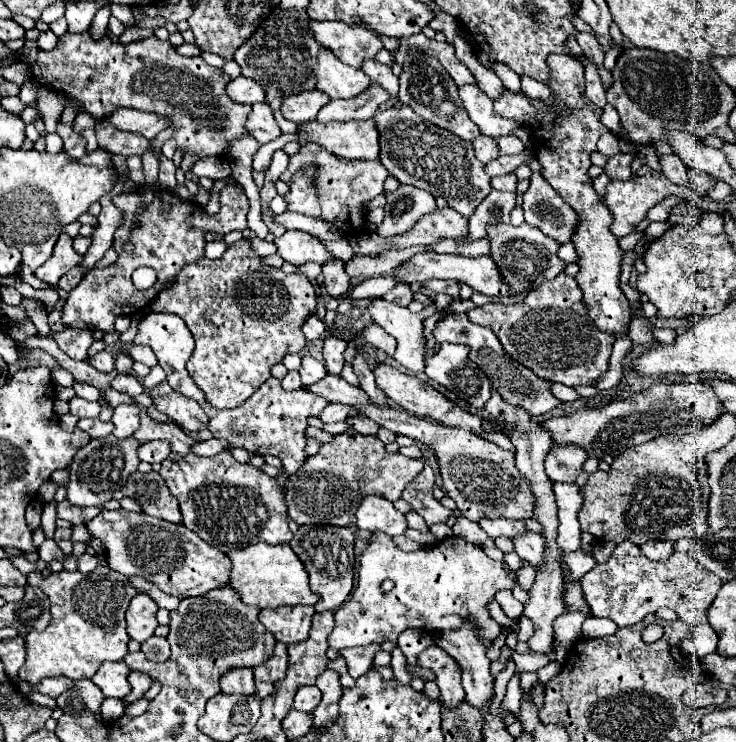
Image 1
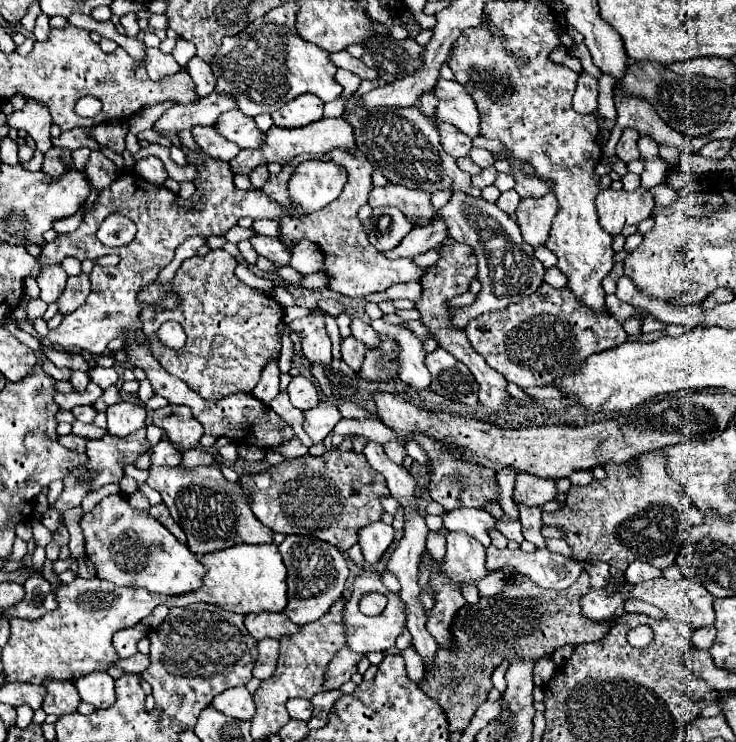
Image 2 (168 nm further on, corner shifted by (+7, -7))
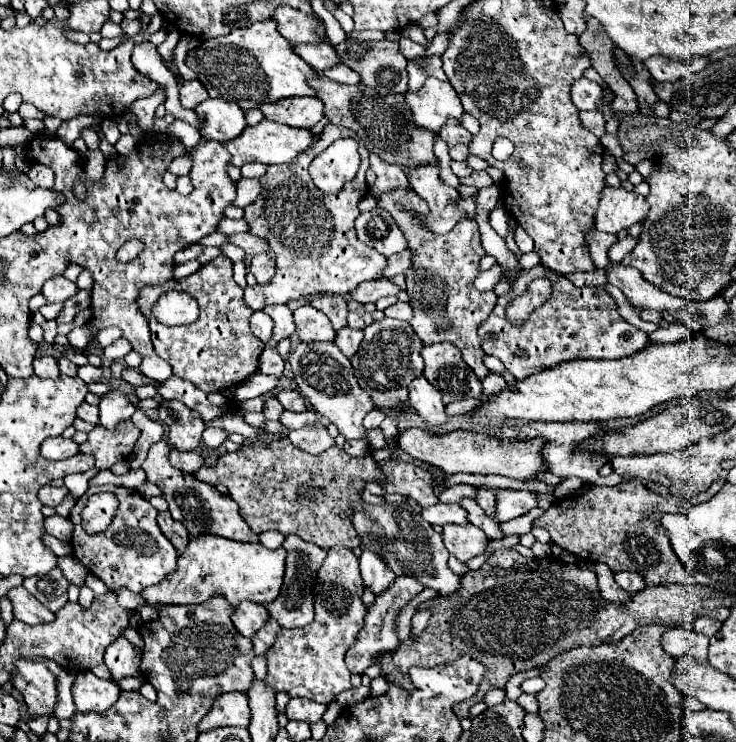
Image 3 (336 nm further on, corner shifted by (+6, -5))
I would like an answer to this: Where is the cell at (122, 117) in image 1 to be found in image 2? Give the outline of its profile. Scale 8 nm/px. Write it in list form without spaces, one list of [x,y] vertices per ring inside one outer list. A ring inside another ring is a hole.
[[[211,93],[205,99],[199,99],[197,103],[187,103],[187,105],[175,105],[171,107],[155,125],[155,131],[183,131],[183,129],[191,129],[193,125],[213,125],[215,119],[229,111],[235,109],[235,101],[219,95],[219,93]]]

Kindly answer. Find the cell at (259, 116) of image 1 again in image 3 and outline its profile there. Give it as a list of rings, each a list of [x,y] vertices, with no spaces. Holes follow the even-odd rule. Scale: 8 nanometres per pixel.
[[[206,99],[196,107],[196,113],[204,117],[204,127],[200,135],[214,141],[232,141],[248,127],[246,111],[240,109],[236,101],[226,99]]]

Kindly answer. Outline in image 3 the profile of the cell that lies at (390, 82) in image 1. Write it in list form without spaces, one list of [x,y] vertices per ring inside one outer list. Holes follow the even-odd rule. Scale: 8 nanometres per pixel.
[[[326,43],[326,45],[294,45],[294,47],[298,49],[298,55],[304,57],[304,61],[308,61],[310,65],[314,65],[314,69],[318,69],[318,71],[326,71],[326,69],[342,63],[338,51],[330,43]]]

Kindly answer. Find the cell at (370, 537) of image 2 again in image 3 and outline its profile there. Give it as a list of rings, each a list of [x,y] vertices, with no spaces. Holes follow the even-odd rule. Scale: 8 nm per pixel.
[[[362,547],[362,557],[360,557],[360,573],[364,583],[374,591],[380,593],[382,589],[386,589],[386,585],[390,585],[390,581],[394,581],[394,573],[392,569],[386,565],[386,561],[382,559],[382,555],[370,551],[368,547]]]

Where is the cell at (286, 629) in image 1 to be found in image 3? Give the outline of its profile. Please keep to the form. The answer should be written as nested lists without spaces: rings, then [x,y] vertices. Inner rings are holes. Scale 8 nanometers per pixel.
[[[242,601],[242,605],[236,607],[232,619],[234,619],[234,627],[244,637],[252,637],[262,625],[266,625],[266,621],[270,619],[270,613],[266,611],[264,605],[258,605],[252,601]]]

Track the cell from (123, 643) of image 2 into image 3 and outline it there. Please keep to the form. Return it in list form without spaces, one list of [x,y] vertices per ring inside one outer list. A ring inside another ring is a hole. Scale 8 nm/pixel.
[[[120,635],[112,645],[106,647],[104,663],[108,665],[114,681],[140,675],[140,655],[124,635]]]

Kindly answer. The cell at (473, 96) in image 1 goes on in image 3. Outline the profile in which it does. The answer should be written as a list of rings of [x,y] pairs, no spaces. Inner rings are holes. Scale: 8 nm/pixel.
[[[430,77],[418,93],[406,93],[406,103],[412,109],[414,123],[432,131],[440,131],[448,117],[462,121],[464,115],[464,107],[450,81],[434,77]]]

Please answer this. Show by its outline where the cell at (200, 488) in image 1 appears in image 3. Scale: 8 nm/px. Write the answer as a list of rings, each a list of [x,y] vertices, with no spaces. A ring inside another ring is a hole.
[[[166,441],[154,443],[148,451],[148,457],[146,457],[142,469],[146,471],[148,481],[162,489],[162,497],[170,505],[168,511],[172,513],[172,517],[176,521],[180,521],[188,529],[188,533],[192,537],[220,535],[220,537],[226,537],[226,539],[232,539],[232,541],[244,541],[244,543],[260,541],[258,535],[254,531],[250,531],[250,525],[244,521],[244,517],[238,509],[238,503],[230,495],[222,495],[210,483],[202,483],[194,475],[182,473],[180,469],[174,469],[168,461],[168,451],[170,451],[170,445]]]

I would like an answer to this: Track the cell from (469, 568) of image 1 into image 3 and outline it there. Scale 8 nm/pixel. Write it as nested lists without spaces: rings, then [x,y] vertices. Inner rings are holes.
[[[470,523],[468,525],[446,525],[442,531],[442,539],[450,555],[454,555],[462,563],[482,555],[490,543],[488,537],[482,533],[482,529]]]

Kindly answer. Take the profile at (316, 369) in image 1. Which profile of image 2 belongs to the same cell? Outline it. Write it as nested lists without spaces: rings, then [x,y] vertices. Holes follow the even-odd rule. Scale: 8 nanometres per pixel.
[[[301,375],[293,377],[293,381],[289,383],[287,393],[289,393],[289,399],[291,399],[293,407],[297,407],[301,411],[313,409],[319,403],[319,393],[317,393],[313,381],[307,379],[307,377],[301,377]]]

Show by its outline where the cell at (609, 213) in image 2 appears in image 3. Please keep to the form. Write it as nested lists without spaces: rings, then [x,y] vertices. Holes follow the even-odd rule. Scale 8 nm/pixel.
[[[604,187],[602,189],[602,197],[600,197],[600,205],[596,211],[596,229],[598,231],[606,231],[606,233],[618,233],[622,229],[628,229],[632,223],[644,221],[648,213],[648,201],[642,195],[636,195],[634,191],[626,191],[624,187]]]

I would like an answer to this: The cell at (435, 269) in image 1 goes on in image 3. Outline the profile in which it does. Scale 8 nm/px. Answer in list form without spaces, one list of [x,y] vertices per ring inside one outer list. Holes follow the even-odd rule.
[[[326,125],[318,141],[298,155],[294,165],[268,165],[266,175],[260,177],[262,193],[258,199],[244,209],[244,219],[250,225],[250,233],[264,237],[270,243],[270,249],[276,253],[276,275],[274,281],[266,285],[254,285],[244,289],[244,301],[254,311],[264,309],[274,303],[288,303],[298,297],[334,293],[348,295],[360,283],[382,279],[382,273],[388,265],[388,259],[382,257],[376,249],[364,245],[356,237],[354,219],[360,215],[358,203],[368,193],[364,173],[368,169],[368,149],[360,143],[360,169],[352,181],[348,181],[342,191],[334,195],[324,195],[314,189],[308,175],[310,161],[332,145],[338,137],[354,137],[350,129],[336,125]]]

